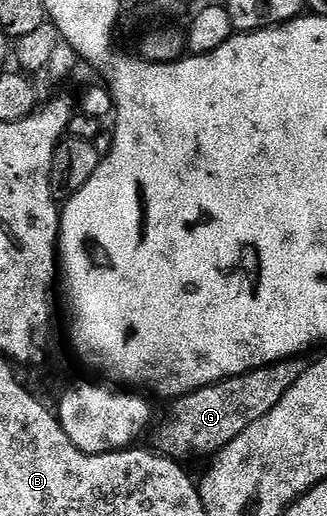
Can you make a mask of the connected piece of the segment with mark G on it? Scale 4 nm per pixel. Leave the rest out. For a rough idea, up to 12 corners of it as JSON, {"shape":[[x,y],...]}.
{"shape":[[300,358],[179,397],[151,447],[208,458],[282,402]]}

